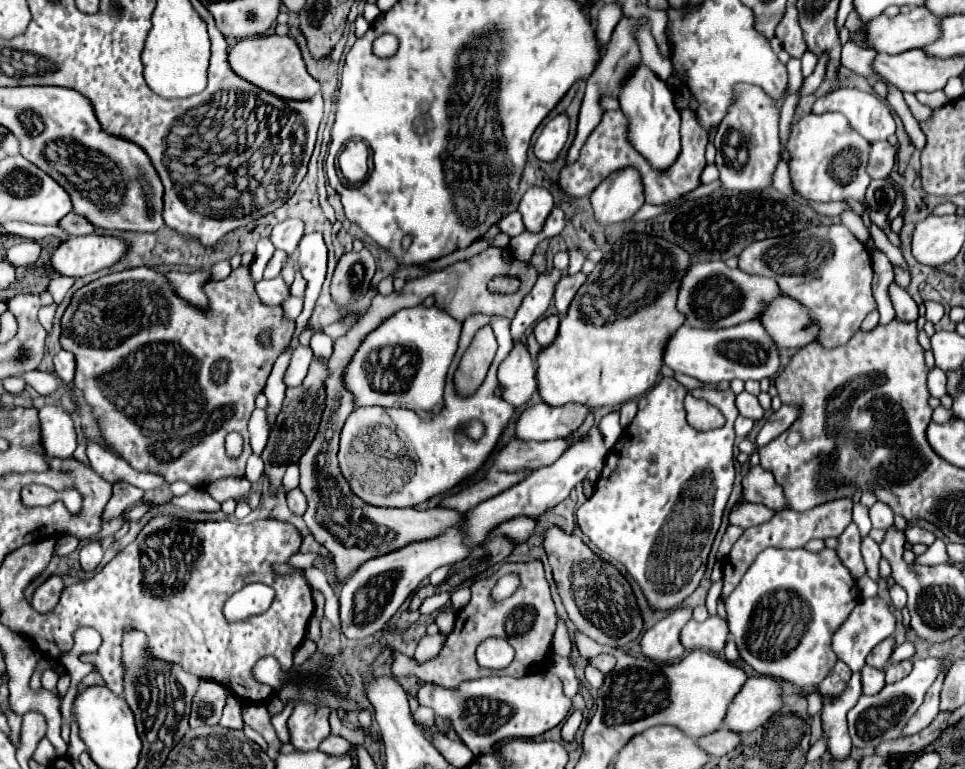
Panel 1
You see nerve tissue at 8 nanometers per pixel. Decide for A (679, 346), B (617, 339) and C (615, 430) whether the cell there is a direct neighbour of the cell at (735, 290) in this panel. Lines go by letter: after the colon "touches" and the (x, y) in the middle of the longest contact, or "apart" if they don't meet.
A: touches (718, 328)
B: touches (676, 294)
C: apart

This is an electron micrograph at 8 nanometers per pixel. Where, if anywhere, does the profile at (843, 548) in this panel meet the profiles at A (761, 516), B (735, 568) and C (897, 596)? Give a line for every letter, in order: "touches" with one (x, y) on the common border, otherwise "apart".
A: apart
B: touches (844, 529)
C: apart

